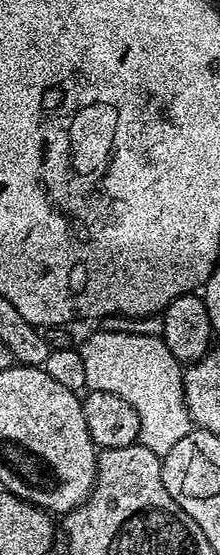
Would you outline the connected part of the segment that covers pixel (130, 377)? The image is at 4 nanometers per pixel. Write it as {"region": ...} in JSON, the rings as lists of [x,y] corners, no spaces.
{"region":[[[97,330],[82,341],[80,347],[83,356],[83,369],[87,375],[85,381],[89,390],[99,392],[115,392],[115,396],[123,396],[135,413],[139,416],[139,436],[137,442],[151,448],[159,456],[164,456],[183,436],[195,429],[194,420],[185,403],[182,363],[171,354],[161,336],[153,334],[132,334],[129,330]]]}

